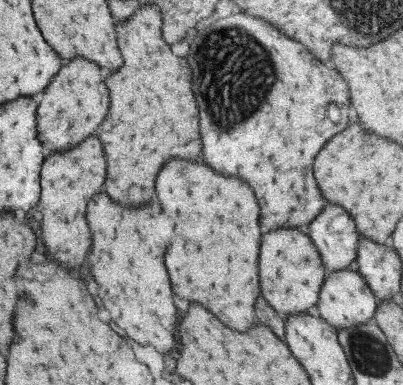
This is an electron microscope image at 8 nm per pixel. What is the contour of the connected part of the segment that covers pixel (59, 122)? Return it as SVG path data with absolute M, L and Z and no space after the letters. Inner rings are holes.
M76 58L70 64L62 66L58 76L46 88L36 114L38 140L42 142L44 158L55 152L70 150L78 142L92 136L102 124L104 116L108 114L108 106L110 106L108 88L104 84L100 68L94 62Z

